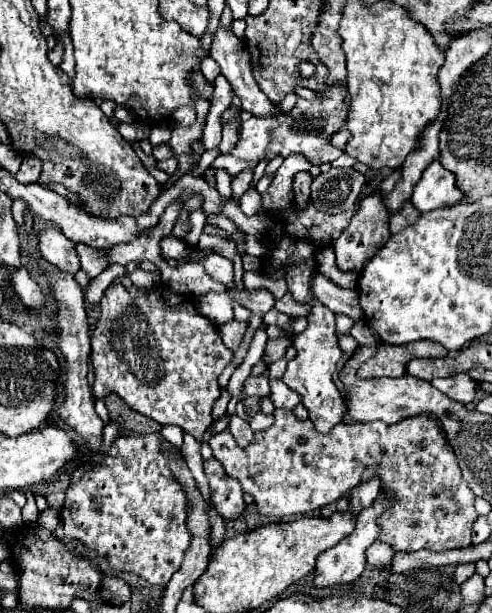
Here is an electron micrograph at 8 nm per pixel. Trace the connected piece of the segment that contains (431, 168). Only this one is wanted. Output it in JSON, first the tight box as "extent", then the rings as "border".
{"extent":[411,160,463,212],"border":[[[433,160],[417,182],[411,202],[419,212],[431,212],[443,206],[461,202],[463,192],[455,186],[455,174],[445,170],[439,160]]]}

